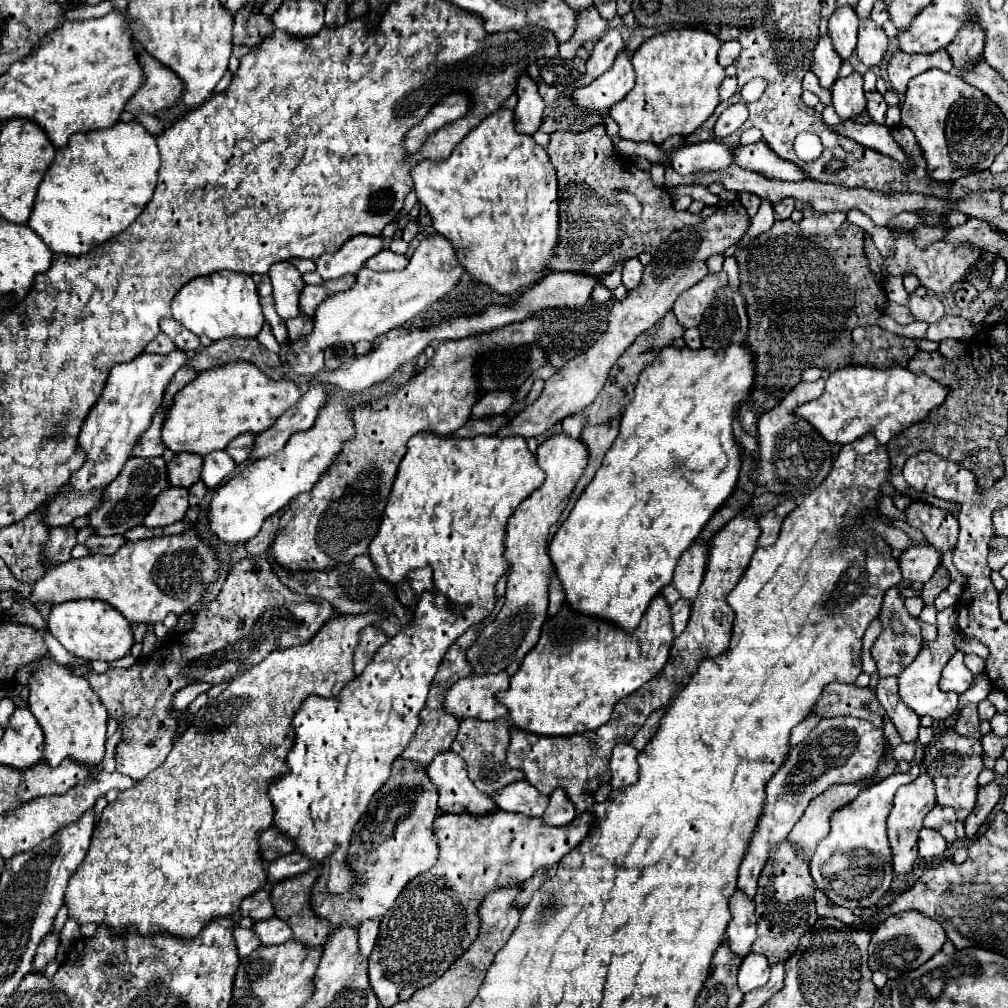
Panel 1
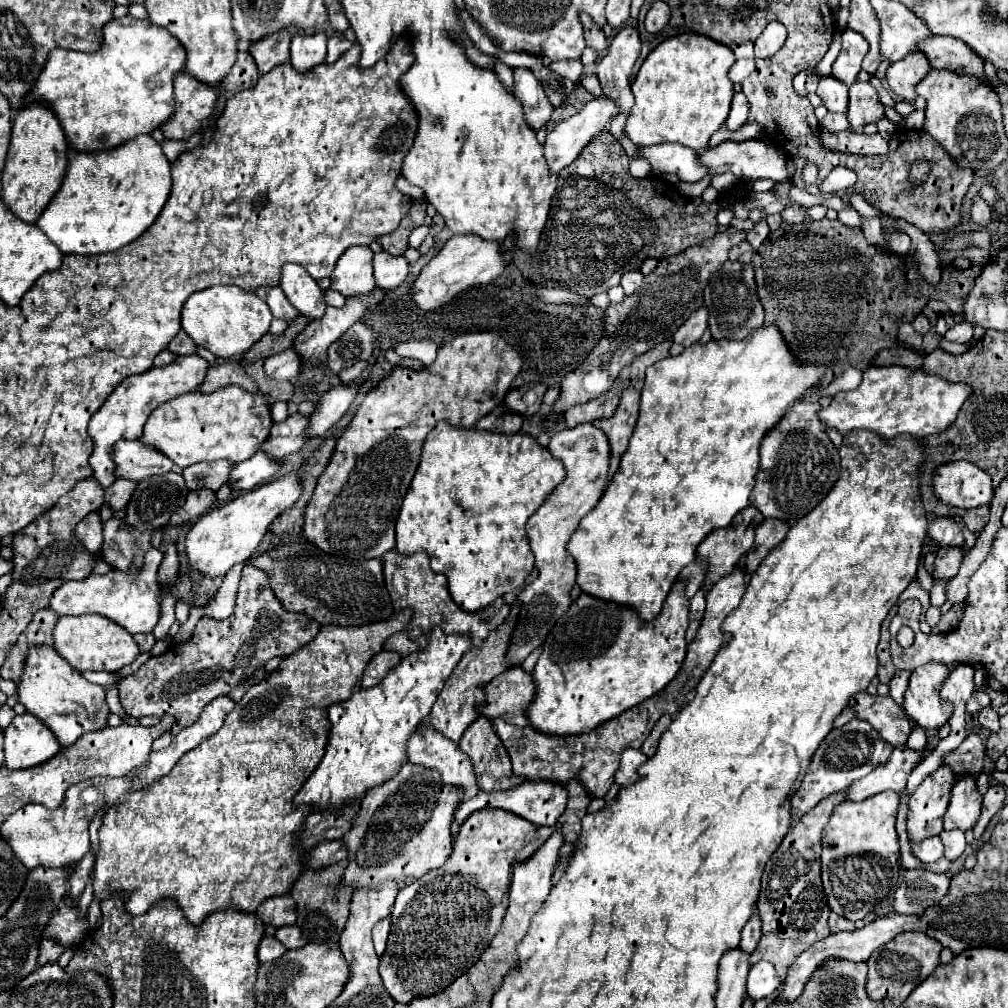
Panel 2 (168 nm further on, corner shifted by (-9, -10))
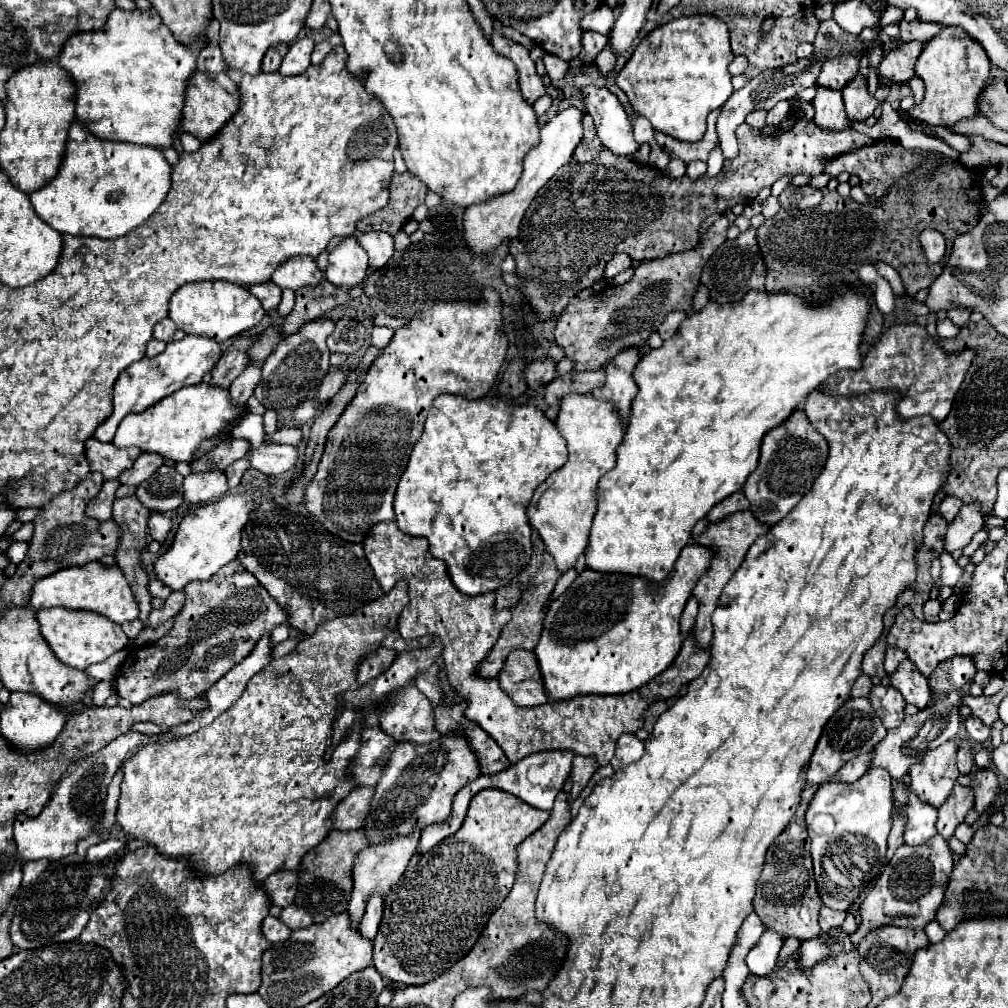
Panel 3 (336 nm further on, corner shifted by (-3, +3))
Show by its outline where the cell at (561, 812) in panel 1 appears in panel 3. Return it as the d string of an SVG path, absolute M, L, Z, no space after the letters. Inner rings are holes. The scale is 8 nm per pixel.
M574 756L572 762L572 772L570 772L570 782L572 782L572 790L570 790L570 802L574 798L578 798L578 794L586 788L588 780L592 778L592 774L598 770L598 764L594 764L594 760L586 760L584 756Z

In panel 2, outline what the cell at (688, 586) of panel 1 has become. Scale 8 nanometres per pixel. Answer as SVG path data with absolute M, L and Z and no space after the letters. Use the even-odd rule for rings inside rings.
M748 505L742 509L728 527L716 529L704 539L698 547L698 557L708 559L708 571L704 581L704 591L708 591L722 575L732 573L736 569L738 561L748 553L748 549L754 543L754 529L764 519L764 515Z

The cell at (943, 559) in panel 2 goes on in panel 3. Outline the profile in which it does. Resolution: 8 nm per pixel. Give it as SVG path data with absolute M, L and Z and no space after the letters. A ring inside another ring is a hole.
M964 504L958 512L958 516L948 524L946 536L944 536L944 552L954 554L956 550L962 550L972 536L982 530L984 512L976 504Z

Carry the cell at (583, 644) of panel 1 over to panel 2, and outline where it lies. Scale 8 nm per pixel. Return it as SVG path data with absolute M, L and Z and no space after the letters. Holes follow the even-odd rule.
M676 581L672 585L672 591L660 615L652 619L652 623L650 621L644 623L638 617L638 613L630 607L582 593L548 633L544 651L534 667L532 675L538 691L536 691L536 699L528 709L528 719L532 727L552 735L590 733L604 721L656 695L674 679L674 675L678 673L686 657L684 631L688 627L688 611L690 611L690 599L686 597L684 581Z

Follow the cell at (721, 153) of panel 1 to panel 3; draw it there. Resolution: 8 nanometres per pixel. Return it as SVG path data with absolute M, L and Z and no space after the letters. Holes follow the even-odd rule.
M586 86L582 92L584 108L592 116L604 148L618 156L636 154L640 150L640 142L634 140L632 122L628 120L622 102L608 88Z

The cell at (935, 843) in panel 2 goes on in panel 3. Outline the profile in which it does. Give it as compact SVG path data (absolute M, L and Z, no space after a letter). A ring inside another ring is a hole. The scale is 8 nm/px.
M896 782L894 784L894 798L898 802L906 802L906 832L904 832L904 842L908 846L920 846L926 840L930 840L936 834L936 810L934 808L926 808L926 804L922 804L904 782Z

